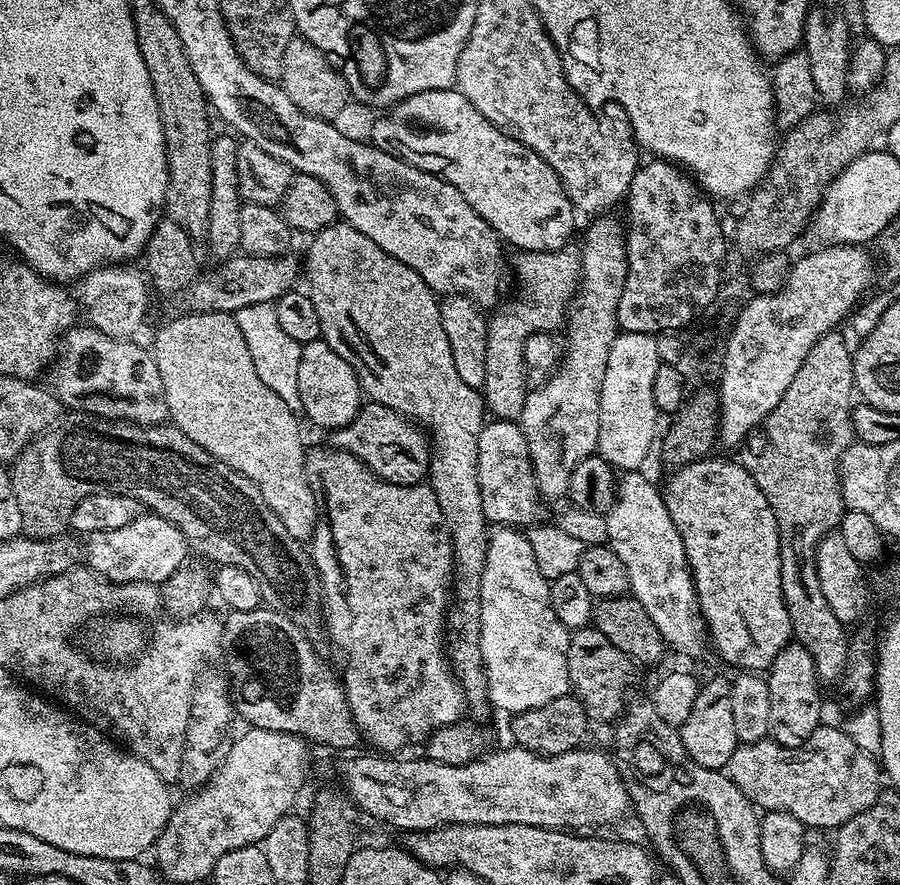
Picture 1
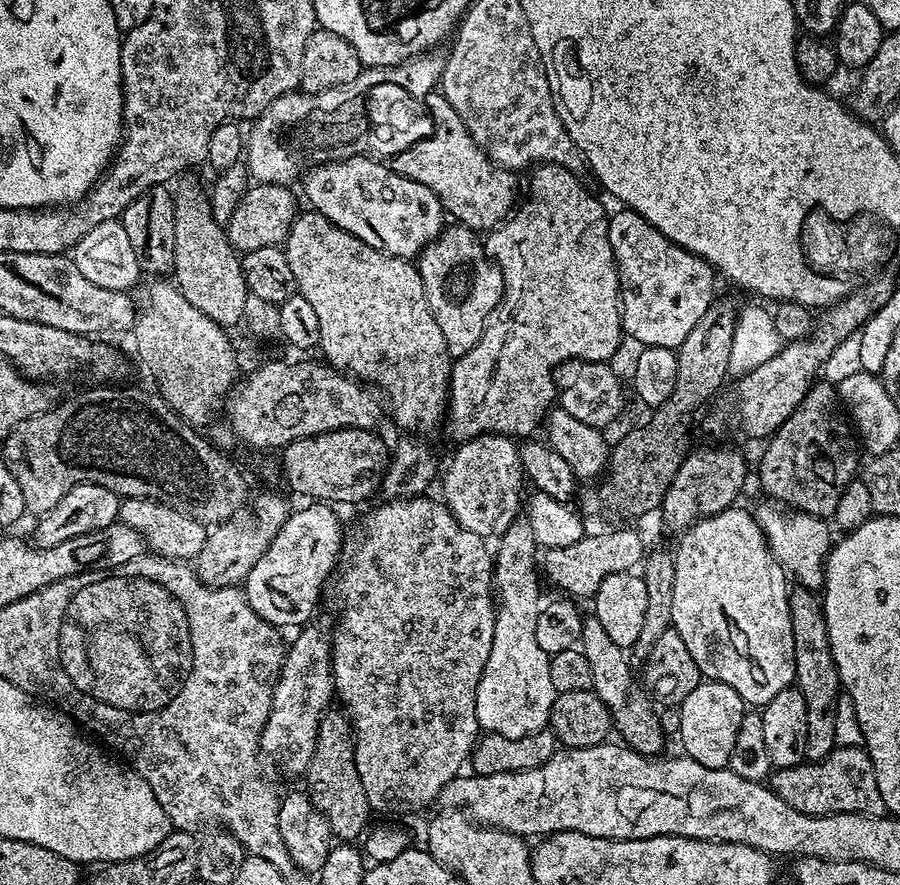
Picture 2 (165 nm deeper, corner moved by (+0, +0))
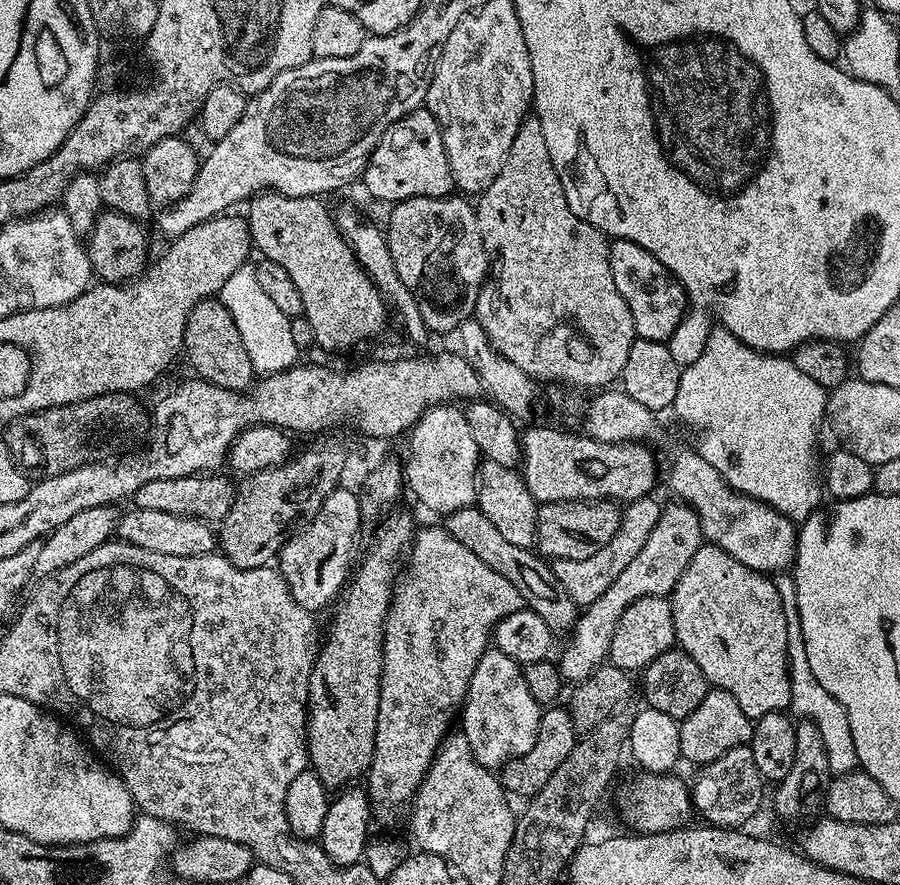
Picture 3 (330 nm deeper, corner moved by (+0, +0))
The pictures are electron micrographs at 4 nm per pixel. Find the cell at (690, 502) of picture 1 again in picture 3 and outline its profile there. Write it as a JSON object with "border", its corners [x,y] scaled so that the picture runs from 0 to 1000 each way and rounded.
{"border":[[[783,612],[767,631],[744,677],[751,728],[776,748],[776,757],[784,762],[791,777],[816,784],[824,807],[838,816],[879,797],[873,694],[861,659],[850,647],[827,640],[798,616]]]}

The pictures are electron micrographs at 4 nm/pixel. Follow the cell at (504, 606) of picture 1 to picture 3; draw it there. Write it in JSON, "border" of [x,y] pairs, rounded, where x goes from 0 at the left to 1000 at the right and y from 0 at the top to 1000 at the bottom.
{"border":[[[549,730],[543,731],[542,736],[536,739],[536,744],[527,757],[527,766],[522,766],[520,788],[517,789],[513,797],[514,805],[513,829],[520,836],[520,842],[524,844],[524,853],[538,868],[548,870],[559,868],[560,862],[564,859],[584,852],[584,847],[589,847],[589,843],[593,843],[593,838],[598,834],[602,798],[593,789],[593,784],[589,784],[589,780],[584,775],[581,754],[574,750],[571,744],[558,739]]]}

